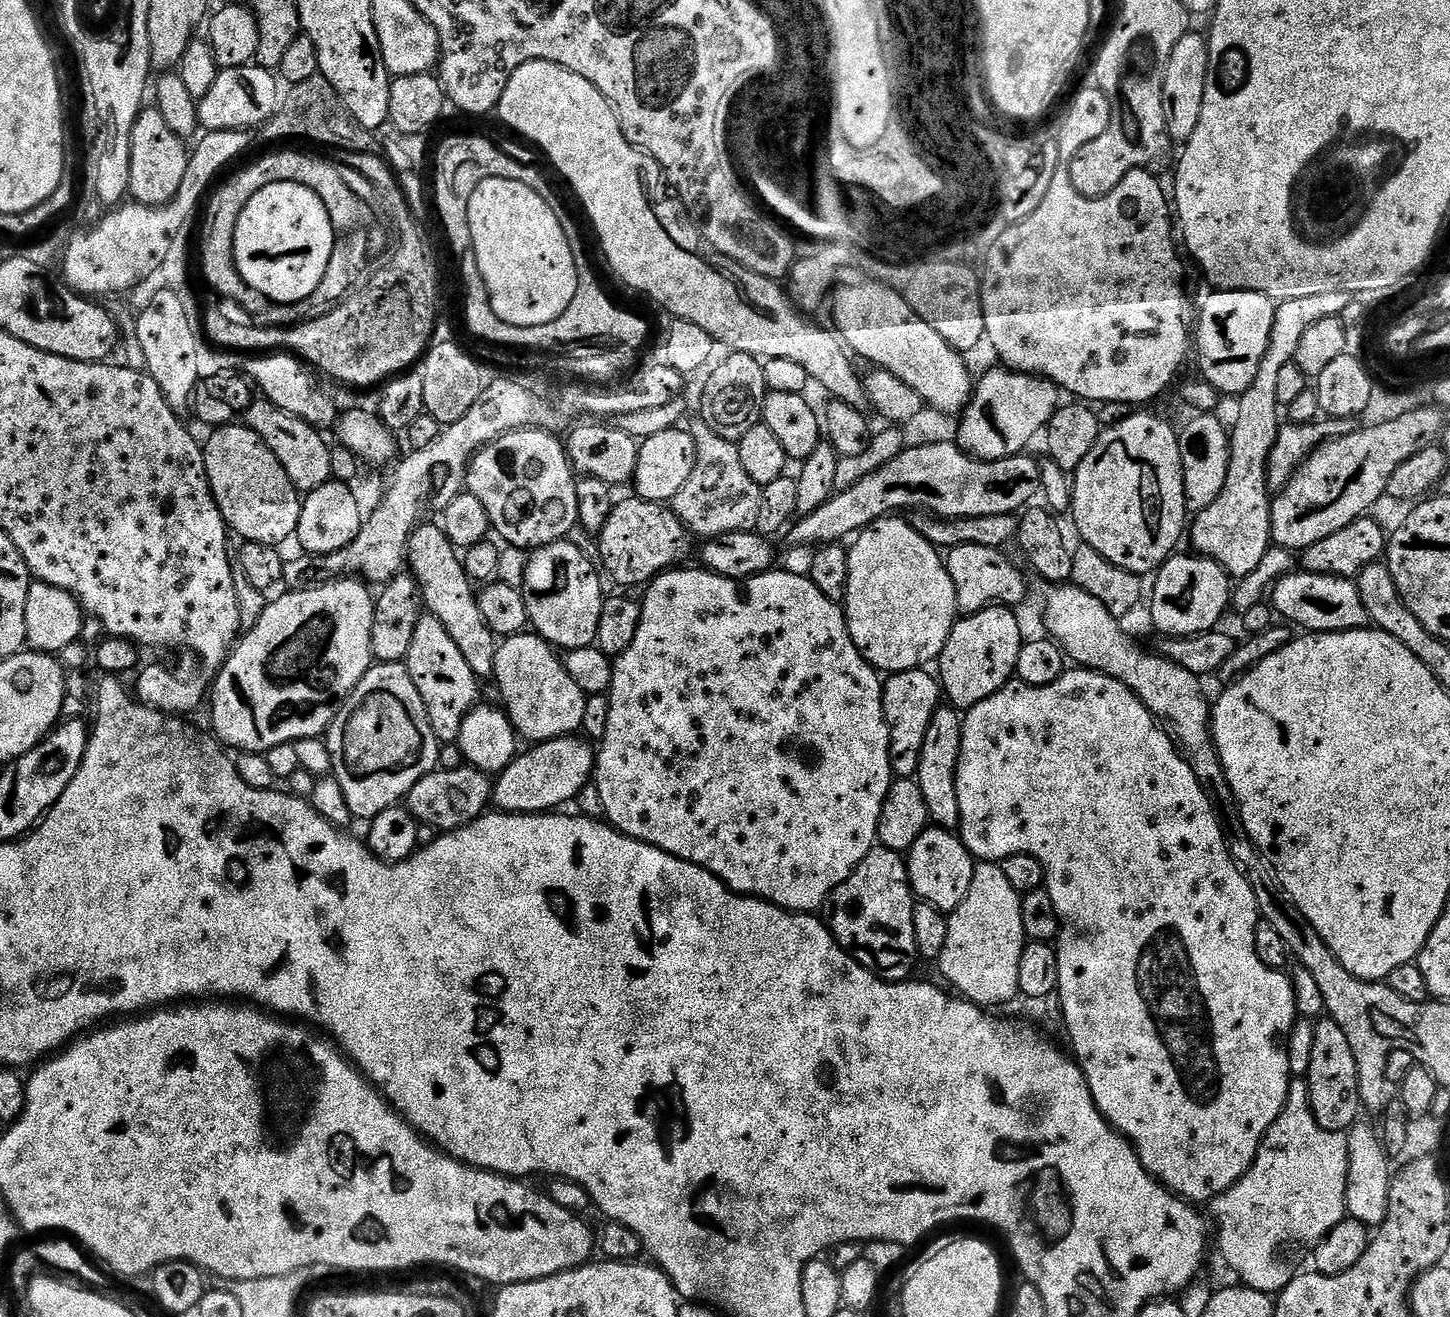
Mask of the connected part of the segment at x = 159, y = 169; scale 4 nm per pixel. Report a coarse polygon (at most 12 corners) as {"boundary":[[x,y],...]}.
{"boundary":[[155,106],[130,134],[128,196],[160,208],[190,155]]}

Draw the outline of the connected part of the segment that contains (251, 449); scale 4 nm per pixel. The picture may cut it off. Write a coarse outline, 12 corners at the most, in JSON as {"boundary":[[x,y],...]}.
{"boundary":[[243,423],[202,444],[224,523],[284,546],[302,496]]}

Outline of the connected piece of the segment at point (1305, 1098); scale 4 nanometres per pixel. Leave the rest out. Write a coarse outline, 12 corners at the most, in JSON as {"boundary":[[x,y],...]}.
{"boundary":[[1308,1082],[1238,1182],[1210,1202],[1214,1248],[1245,1288],[1279,1294],[1287,1244],[1348,1216],[1348,1137]]}

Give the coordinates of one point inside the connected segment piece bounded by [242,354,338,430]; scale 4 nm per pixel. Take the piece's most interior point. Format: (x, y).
(285, 382)

